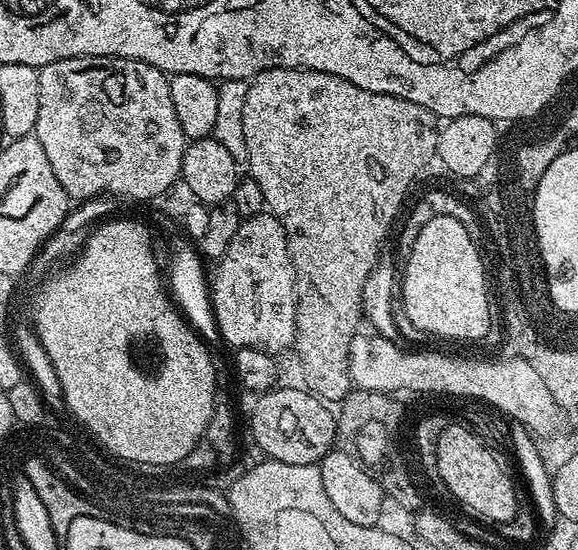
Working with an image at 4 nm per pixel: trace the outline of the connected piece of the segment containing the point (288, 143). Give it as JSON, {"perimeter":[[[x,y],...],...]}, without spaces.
{"perimeter":[[[265,69],[263,73],[249,78],[248,100],[244,103],[244,143],[248,143],[246,161],[250,169],[249,176],[264,193],[266,209],[274,214],[286,232],[286,242],[294,270],[300,282],[298,287],[298,306],[296,307],[296,350],[302,360],[302,369],[306,372],[305,388],[314,396],[327,403],[340,403],[352,391],[352,382],[346,368],[350,358],[350,345],[359,332],[358,324],[363,324],[364,310],[362,296],[368,275],[373,271],[380,254],[383,252],[382,240],[410,189],[410,184],[418,177],[418,172],[429,163],[438,151],[439,118],[435,117],[428,107],[420,107],[420,103],[408,103],[408,99],[400,99],[392,95],[384,95],[376,91],[364,91],[364,87],[356,87],[348,79],[340,75],[332,75],[315,69]]]}

